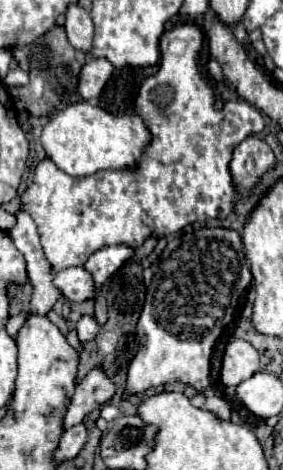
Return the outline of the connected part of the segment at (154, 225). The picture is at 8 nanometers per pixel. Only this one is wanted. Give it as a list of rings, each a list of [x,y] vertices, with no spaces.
[[[196,24],[174,26],[162,36],[160,70],[144,80],[134,102],[134,114],[144,120],[144,126],[152,136],[136,166],[122,170],[102,170],[86,178],[74,178],[58,170],[48,158],[36,166],[34,184],[22,194],[20,206],[36,222],[44,256],[54,274],[70,266],[82,266],[96,250],[118,244],[138,248],[154,232],[156,236],[174,234],[196,220],[226,218],[232,212],[236,204],[236,188],[230,172],[232,152],[250,134],[262,132],[264,118],[262,112],[252,104],[230,104],[228,112],[224,108],[216,108],[214,88],[208,84],[202,68],[204,50],[204,32]]]

